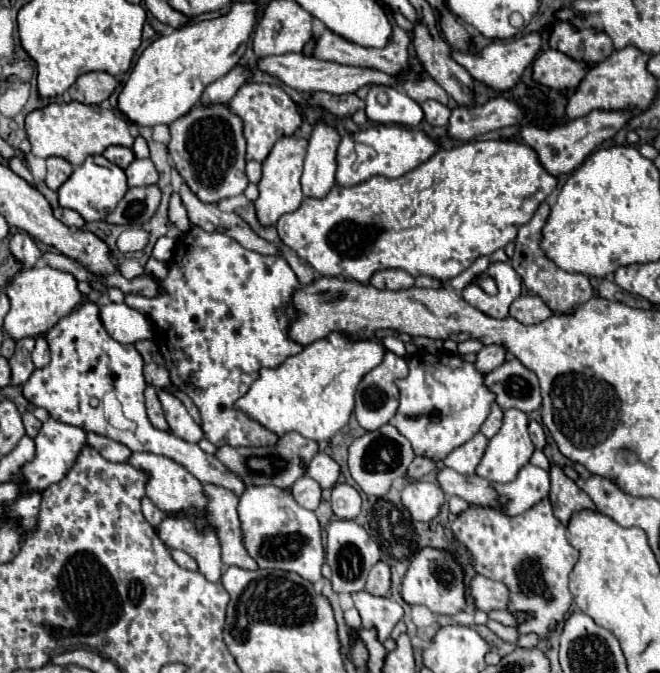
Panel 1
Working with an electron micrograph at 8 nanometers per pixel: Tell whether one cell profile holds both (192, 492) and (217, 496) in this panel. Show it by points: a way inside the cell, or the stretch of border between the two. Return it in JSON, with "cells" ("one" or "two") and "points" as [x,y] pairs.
{"cells":"two","points":[[203,484],[204,493],[208,497],[208,506],[205,517],[197,522],[197,526],[211,525],[213,528],[216,528],[222,551]]}

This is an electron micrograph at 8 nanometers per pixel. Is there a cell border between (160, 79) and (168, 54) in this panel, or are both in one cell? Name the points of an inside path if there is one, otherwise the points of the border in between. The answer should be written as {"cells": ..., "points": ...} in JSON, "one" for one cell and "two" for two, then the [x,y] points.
{"cells":"one","points":[[165,67]]}

